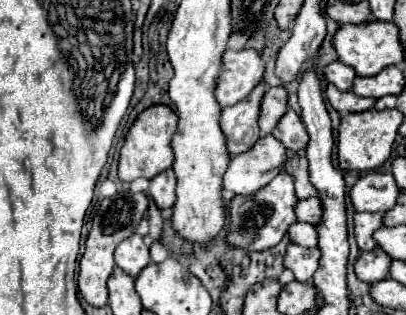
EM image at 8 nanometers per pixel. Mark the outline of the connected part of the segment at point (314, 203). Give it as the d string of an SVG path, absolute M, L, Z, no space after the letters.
M305 198L305 200L297 202L295 212L297 212L297 220L299 222L317 224L319 216L323 214L323 206L319 204L319 198Z

